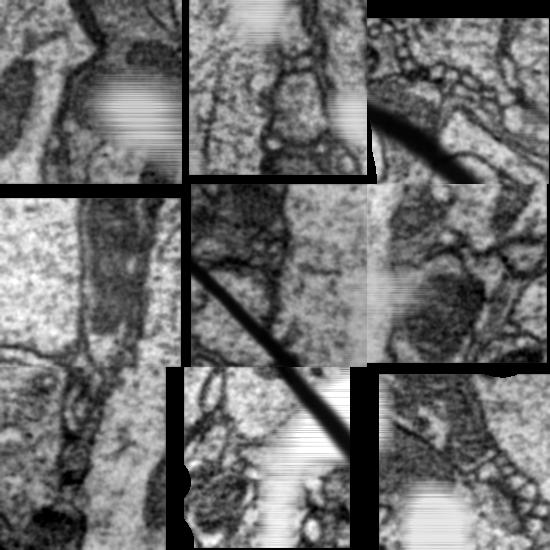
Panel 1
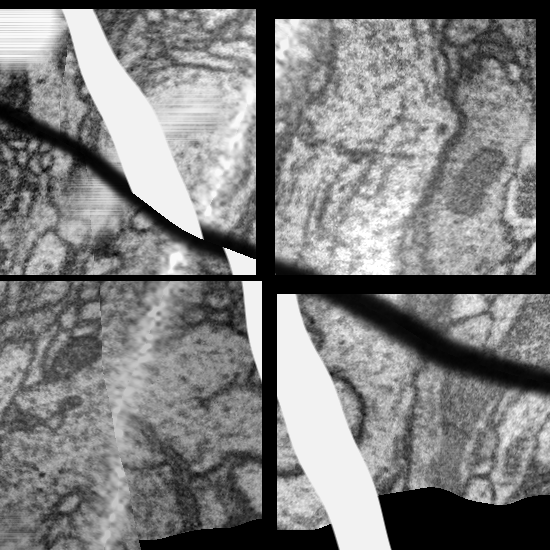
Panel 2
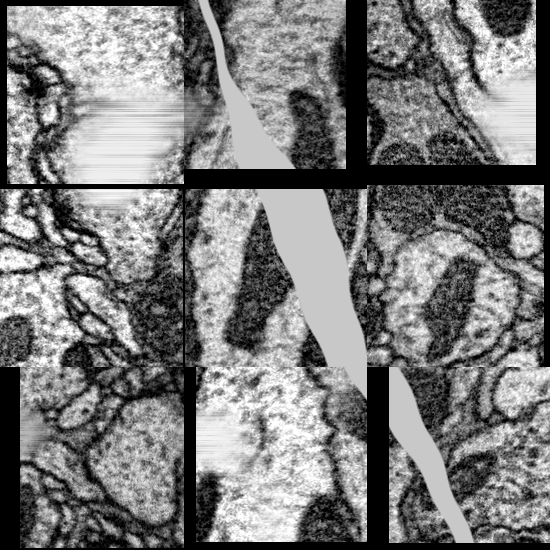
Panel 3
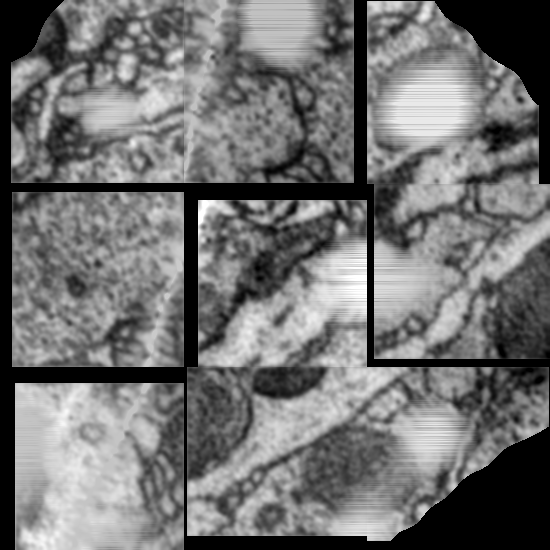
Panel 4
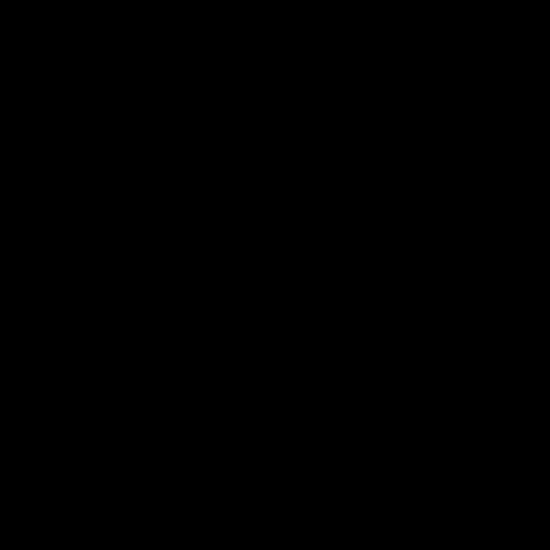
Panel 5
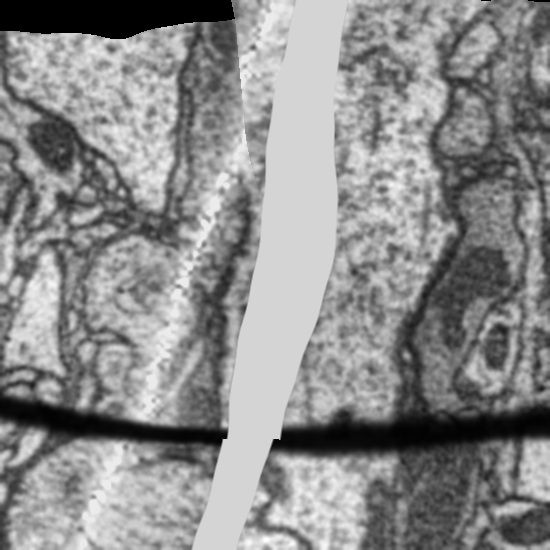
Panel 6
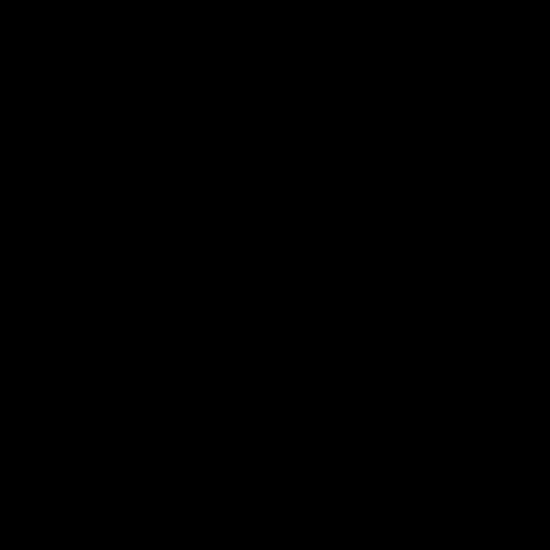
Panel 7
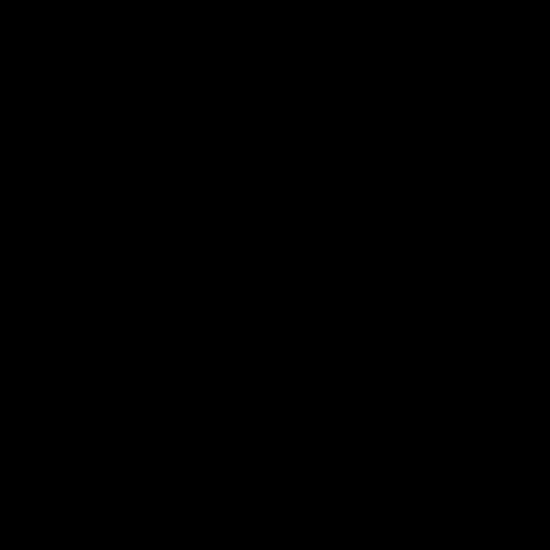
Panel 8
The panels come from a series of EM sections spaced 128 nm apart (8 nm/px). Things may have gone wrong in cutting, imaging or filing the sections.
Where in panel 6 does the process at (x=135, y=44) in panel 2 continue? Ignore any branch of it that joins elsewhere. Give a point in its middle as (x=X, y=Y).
(x=88, y=195)

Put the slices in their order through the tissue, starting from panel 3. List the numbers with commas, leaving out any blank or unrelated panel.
3, 1, 6, 2, 4

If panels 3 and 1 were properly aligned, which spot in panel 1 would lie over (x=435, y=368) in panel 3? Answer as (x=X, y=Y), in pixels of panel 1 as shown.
(x=452, y=279)

